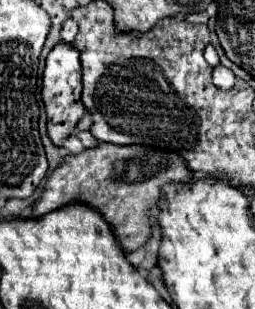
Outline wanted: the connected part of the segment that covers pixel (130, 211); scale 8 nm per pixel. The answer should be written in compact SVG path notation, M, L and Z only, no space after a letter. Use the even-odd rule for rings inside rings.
M98 144L76 156L66 156L64 162L48 176L40 200L32 208L30 218L40 218L68 204L86 204L98 210L110 224L118 244L128 254L146 244L150 236L150 214L156 212L160 188L168 182L188 182L190 170L176 152L160 152L146 146L116 146Z

